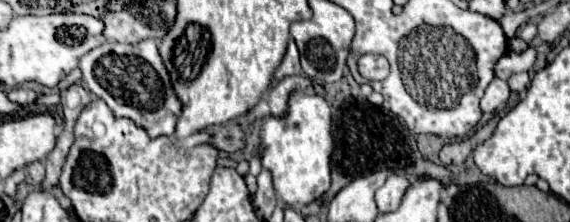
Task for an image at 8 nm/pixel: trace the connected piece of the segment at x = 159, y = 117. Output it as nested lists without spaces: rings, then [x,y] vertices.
[[[146,39],[136,45],[108,41],[94,51],[88,51],[80,59],[80,69],[86,87],[96,97],[106,101],[114,117],[130,119],[136,127],[142,127],[150,139],[160,135],[174,135],[178,115],[182,113],[182,103],[178,95],[174,95],[170,75],[162,63],[154,39]]]

